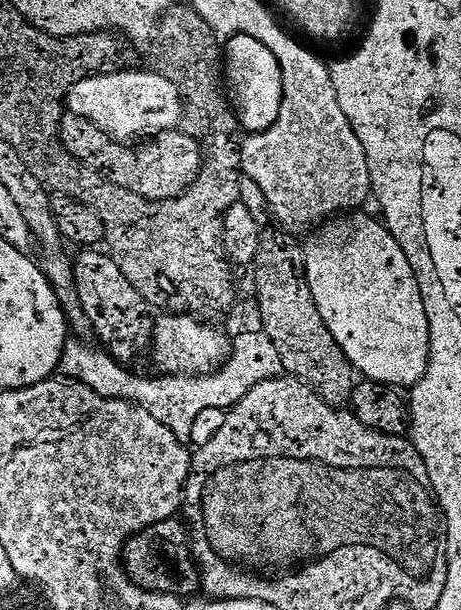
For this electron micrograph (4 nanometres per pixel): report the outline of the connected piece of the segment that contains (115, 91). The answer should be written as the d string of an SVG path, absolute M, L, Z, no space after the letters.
M122 69L118 72L97 74L78 82L66 96L66 109L70 111L70 113L76 114L77 117L84 117L85 120L91 121L93 125L110 138L114 136L114 134L124 136L144 133L146 130L153 129L176 129L176 127L180 125L181 117L185 109L179 87L171 83L167 79L167 75L162 72L150 74L147 70L121 70Z

